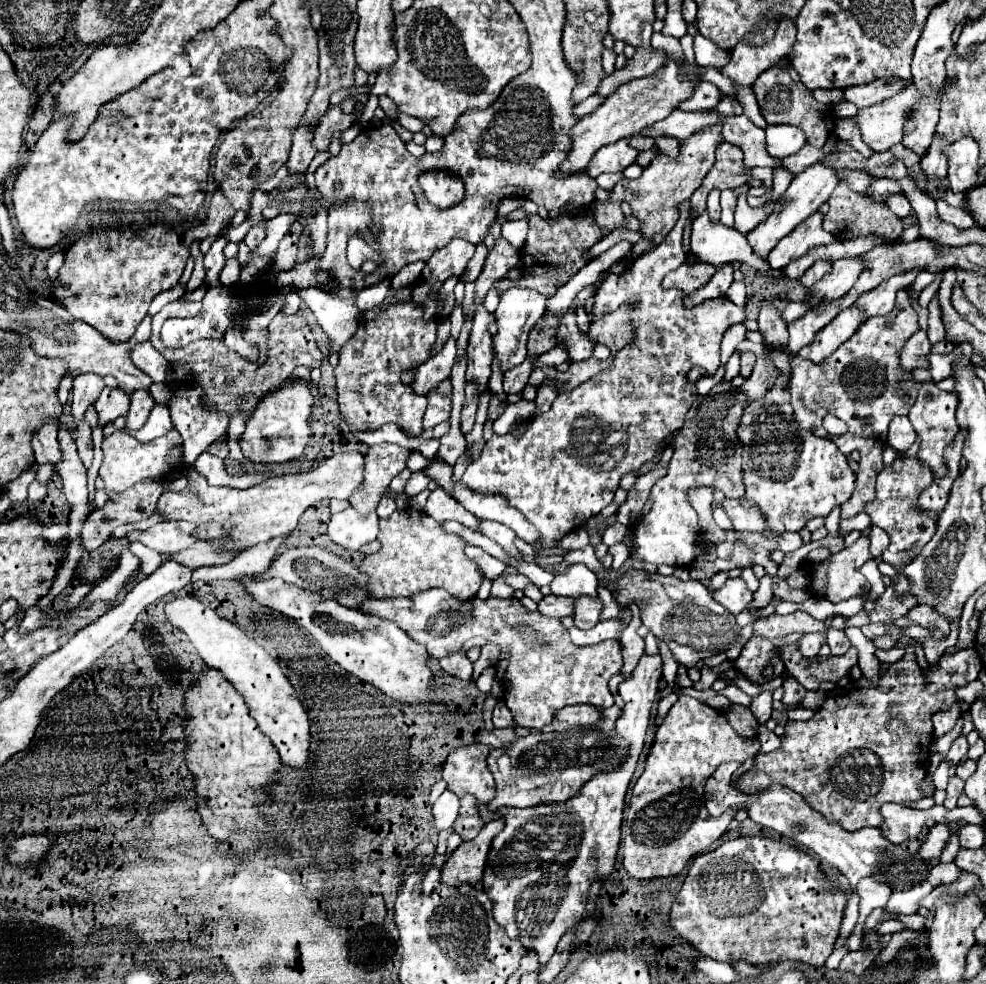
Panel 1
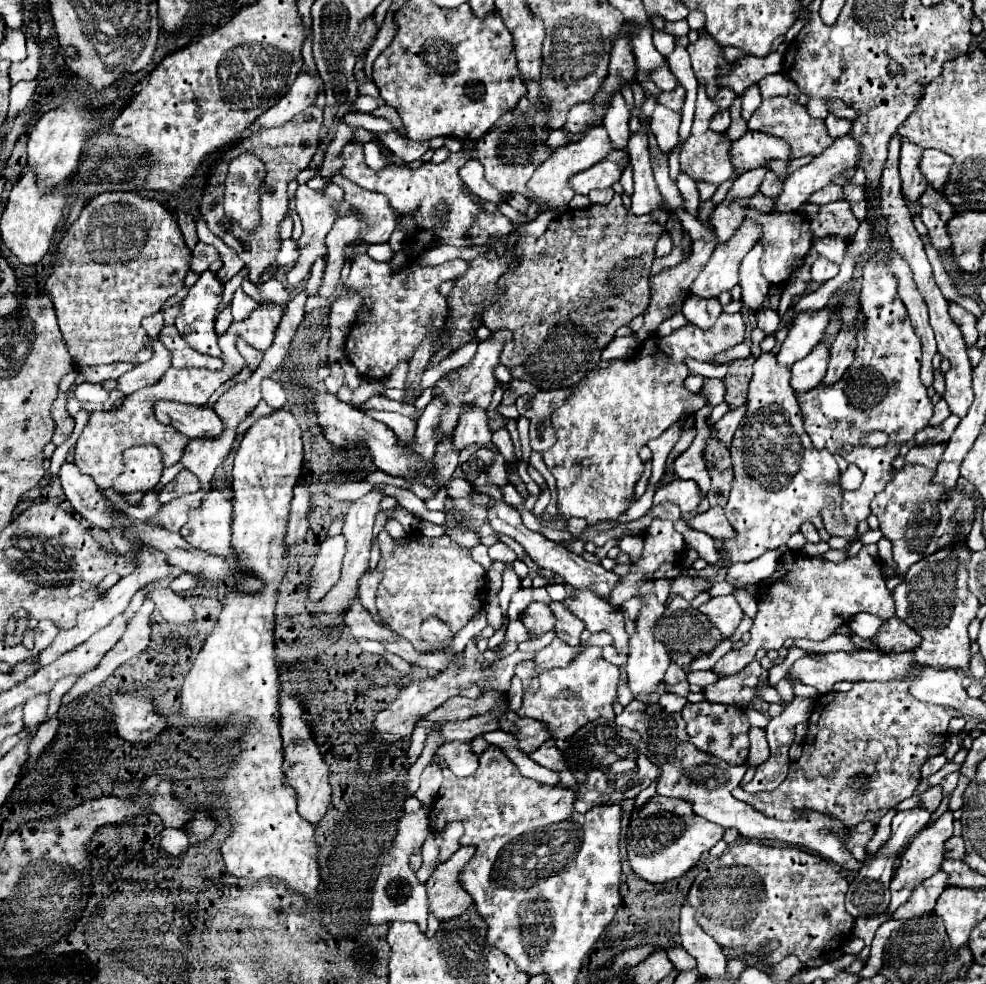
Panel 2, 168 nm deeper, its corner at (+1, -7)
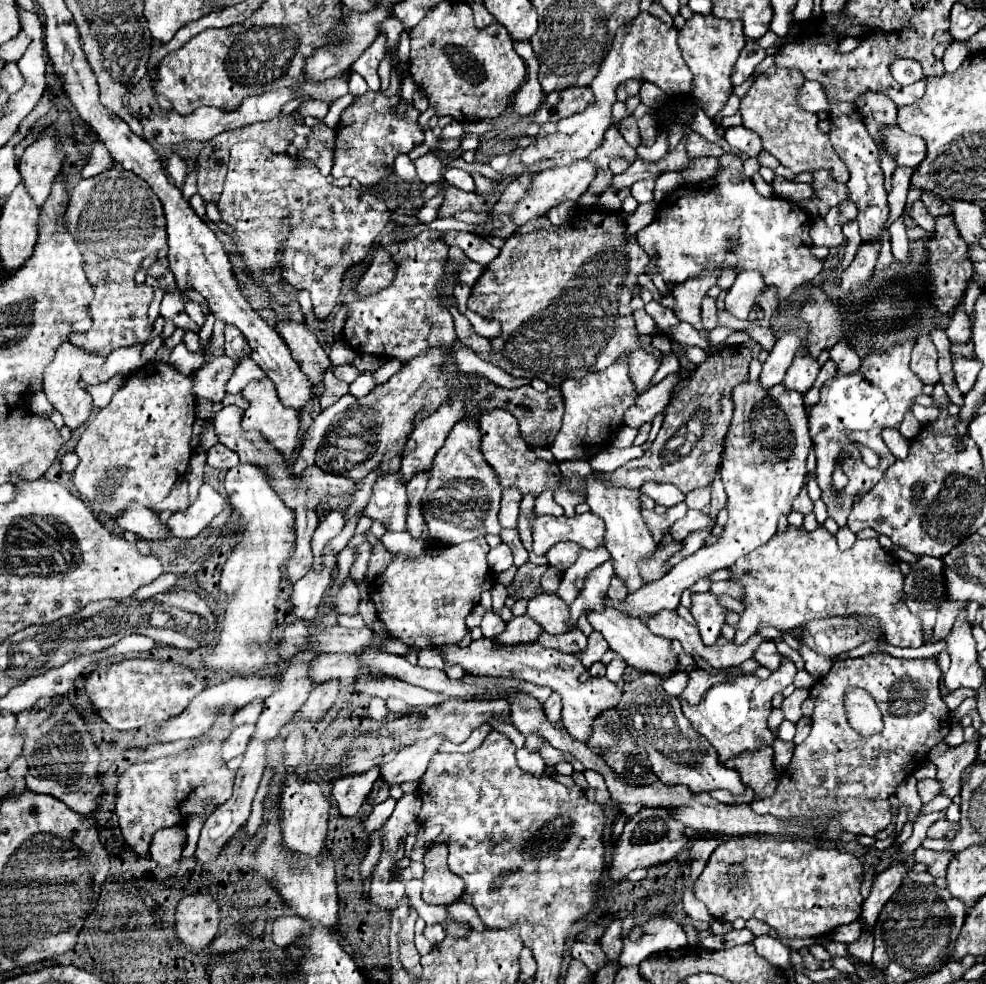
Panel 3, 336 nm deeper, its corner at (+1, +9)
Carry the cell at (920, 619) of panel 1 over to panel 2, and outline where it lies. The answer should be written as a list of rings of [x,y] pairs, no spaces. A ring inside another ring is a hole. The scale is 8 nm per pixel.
[[[898,616],[886,620],[882,628],[876,632],[876,638],[878,648],[882,652],[892,652],[898,648],[916,648],[916,644],[920,642],[920,636],[910,626],[906,626],[906,622]]]

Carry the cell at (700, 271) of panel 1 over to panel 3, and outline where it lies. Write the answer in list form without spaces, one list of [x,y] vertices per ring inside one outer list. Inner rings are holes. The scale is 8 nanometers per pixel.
[[[704,298],[702,300],[702,324],[706,330],[714,330],[718,326],[718,318],[716,318],[716,302],[712,298]]]

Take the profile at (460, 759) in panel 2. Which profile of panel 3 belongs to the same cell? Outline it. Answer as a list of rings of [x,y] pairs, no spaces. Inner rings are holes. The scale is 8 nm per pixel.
[[[432,736],[428,740],[420,740],[414,746],[402,748],[394,758],[382,758],[380,762],[380,780],[392,788],[402,782],[418,782],[426,772],[426,766],[438,746],[444,742],[440,736]]]

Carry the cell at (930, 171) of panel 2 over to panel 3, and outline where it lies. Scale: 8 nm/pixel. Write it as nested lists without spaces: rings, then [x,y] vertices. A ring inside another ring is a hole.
[[[898,126],[882,128],[882,142],[886,152],[894,158],[896,166],[916,168],[926,156],[926,144],[920,136],[910,136],[902,132]]]

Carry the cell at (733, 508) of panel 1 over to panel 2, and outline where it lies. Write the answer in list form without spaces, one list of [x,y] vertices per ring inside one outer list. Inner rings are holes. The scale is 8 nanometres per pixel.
[[[712,506],[708,512],[694,516],[692,522],[690,522],[690,528],[706,532],[706,534],[710,534],[714,538],[724,538],[724,540],[736,538],[736,530],[726,520],[724,510],[720,506]]]

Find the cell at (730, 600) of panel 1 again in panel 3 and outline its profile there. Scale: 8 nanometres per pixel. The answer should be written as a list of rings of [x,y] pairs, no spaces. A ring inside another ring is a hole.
[[[710,592],[692,594],[692,608],[690,608],[696,628],[700,630],[702,642],[706,646],[712,646],[720,634],[720,628],[724,624],[724,608],[718,604],[716,596]]]

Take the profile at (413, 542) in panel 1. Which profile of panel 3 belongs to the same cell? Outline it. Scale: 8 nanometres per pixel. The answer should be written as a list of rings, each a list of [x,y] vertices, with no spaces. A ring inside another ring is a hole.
[[[476,538],[448,548],[428,548],[412,560],[406,554],[396,554],[388,570],[370,586],[370,600],[388,634],[412,648],[462,640],[468,632],[464,618],[480,602],[480,594],[494,586],[492,570],[486,562],[488,550],[486,538]],[[444,598],[452,598],[452,604],[444,604]]]

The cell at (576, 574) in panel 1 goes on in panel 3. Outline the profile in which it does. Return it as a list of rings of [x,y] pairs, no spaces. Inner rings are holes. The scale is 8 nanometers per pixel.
[[[604,608],[602,612],[588,612],[586,618],[592,624],[592,628],[598,630],[604,636],[604,640],[610,646],[610,650],[620,654],[626,660],[628,666],[632,666],[632,668],[636,668],[640,672],[656,674],[660,678],[668,678],[668,676],[672,676],[672,674],[682,670],[678,658],[670,650],[672,642],[662,638],[662,636],[652,634],[642,620],[634,620],[630,616],[622,616],[618,610],[612,610],[612,608]]]

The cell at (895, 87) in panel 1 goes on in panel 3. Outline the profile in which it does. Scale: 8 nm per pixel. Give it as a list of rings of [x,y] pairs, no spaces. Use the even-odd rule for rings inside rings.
[[[804,82],[798,90],[798,106],[808,112],[820,112],[828,110],[828,100],[818,82]]]

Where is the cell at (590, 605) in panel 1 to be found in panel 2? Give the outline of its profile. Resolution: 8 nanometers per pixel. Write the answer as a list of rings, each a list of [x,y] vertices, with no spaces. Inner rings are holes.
[[[552,602],[550,610],[556,616],[556,634],[560,640],[564,640],[570,646],[578,646],[578,638],[584,632],[584,622],[574,616],[568,608],[562,606],[562,602]]]

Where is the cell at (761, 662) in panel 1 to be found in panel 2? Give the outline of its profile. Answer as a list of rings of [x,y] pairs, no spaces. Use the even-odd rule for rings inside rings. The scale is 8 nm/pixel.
[[[754,660],[738,674],[724,676],[714,686],[708,686],[704,690],[704,698],[708,702],[720,702],[742,708],[752,702],[752,698],[756,696],[756,686],[760,682],[768,682],[768,670]]]

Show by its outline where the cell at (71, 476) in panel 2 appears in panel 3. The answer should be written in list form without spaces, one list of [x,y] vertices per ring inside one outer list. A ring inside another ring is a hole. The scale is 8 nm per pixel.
[[[136,506],[136,508],[128,508],[118,520],[116,524],[122,528],[122,530],[128,530],[128,532],[134,532],[138,536],[142,536],[144,540],[148,542],[164,542],[170,538],[170,532],[164,524],[160,524],[158,516],[148,510],[148,508],[142,508],[142,506]]]

